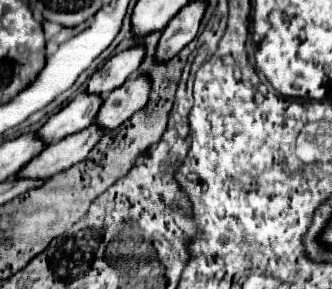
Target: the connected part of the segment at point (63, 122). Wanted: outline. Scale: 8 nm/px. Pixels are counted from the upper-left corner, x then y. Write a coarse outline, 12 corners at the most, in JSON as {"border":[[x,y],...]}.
{"border":[[77,94],[43,124],[45,144],[95,122],[101,94]]}

